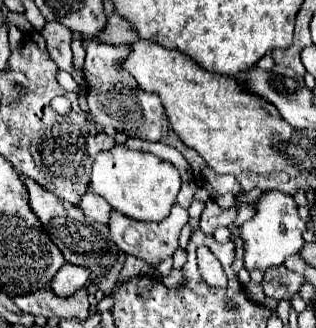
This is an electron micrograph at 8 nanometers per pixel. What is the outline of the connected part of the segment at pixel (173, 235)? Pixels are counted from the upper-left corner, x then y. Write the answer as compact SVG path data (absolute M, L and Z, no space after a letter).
M175 204L171 208L171 214L167 218L163 218L161 222L139 222L139 220L133 220L133 218L127 218L123 214L119 214L117 210L111 212L111 220L109 220L109 230L111 230L111 238L113 242L125 252L125 254L131 254L135 258L141 258L145 264L149 266L157 266L159 262L163 262L165 258L173 256L175 250L177 250L177 240L179 240L179 232L181 228L187 224L189 220L189 212L187 208Z

